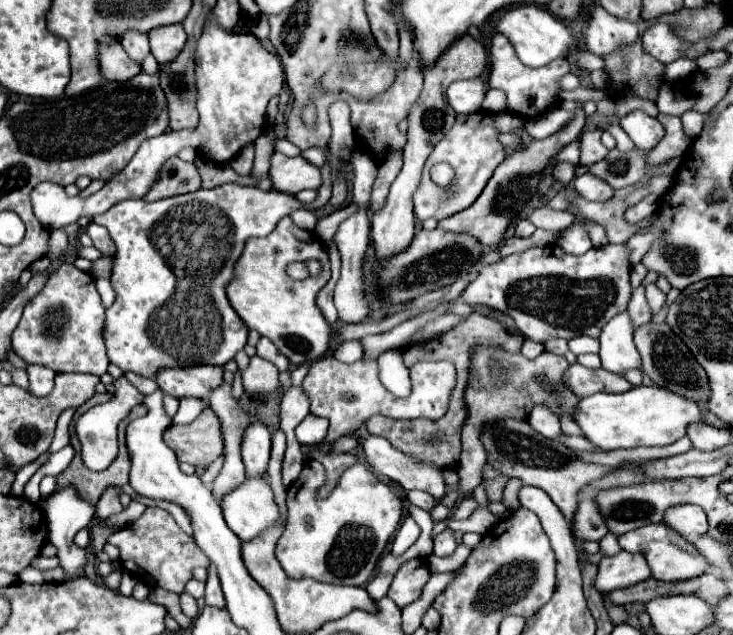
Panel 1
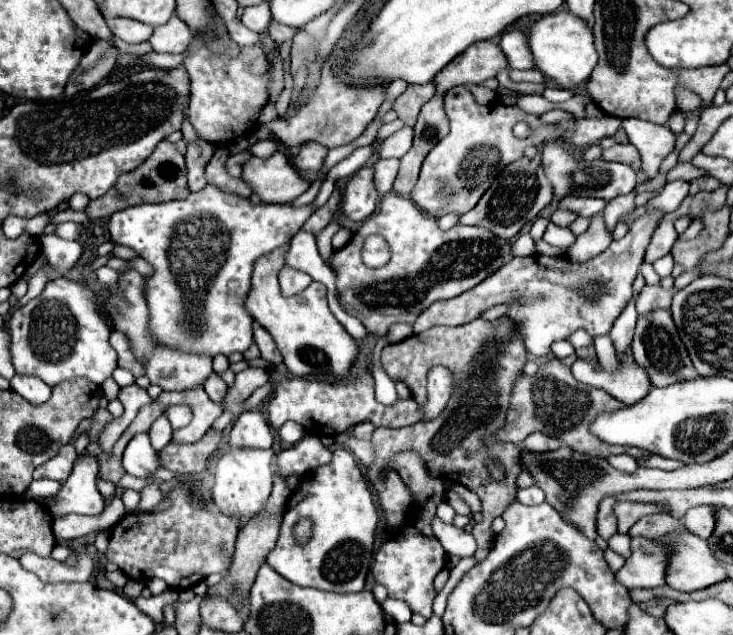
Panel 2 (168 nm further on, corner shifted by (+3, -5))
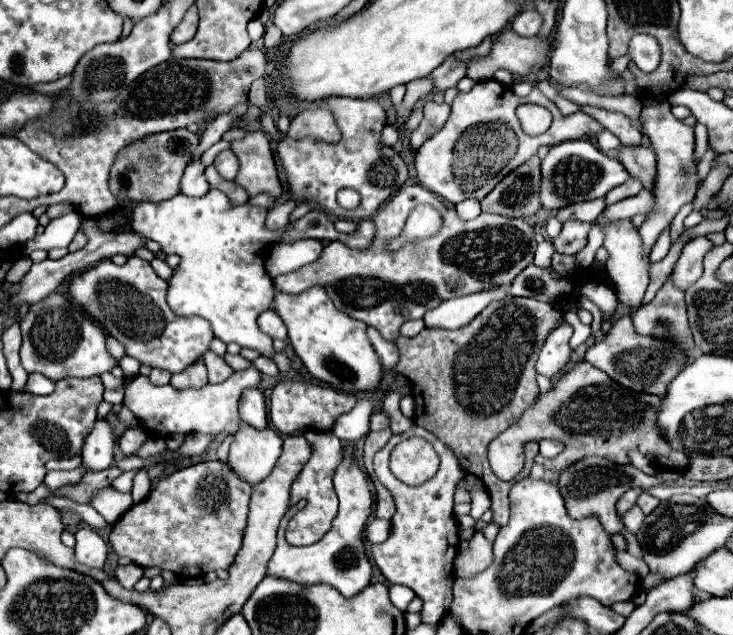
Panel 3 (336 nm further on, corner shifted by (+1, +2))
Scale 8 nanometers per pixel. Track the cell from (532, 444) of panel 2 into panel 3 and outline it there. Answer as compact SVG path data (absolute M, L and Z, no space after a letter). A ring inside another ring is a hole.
M540 440L538 446L540 446L540 454L542 454L544 458L554 458L554 456L558 456L558 454L562 452L562 448L564 448L564 444L562 444L560 440Z

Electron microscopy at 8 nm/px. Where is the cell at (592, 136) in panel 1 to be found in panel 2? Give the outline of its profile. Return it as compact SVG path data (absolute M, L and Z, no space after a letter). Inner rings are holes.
M632 143L614 145L614 147L606 149L606 151L602 153L602 159L604 159L604 161L618 161L618 163L630 165L630 167L634 167L634 171L640 171L640 169L642 169L640 153L638 153L638 149L636 149Z

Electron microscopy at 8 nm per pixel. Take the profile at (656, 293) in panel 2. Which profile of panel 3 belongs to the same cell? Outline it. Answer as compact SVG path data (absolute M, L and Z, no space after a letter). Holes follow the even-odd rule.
M706 236L690 240L674 266L674 270L668 276L668 282L672 282L676 288L686 290L690 284L694 284L702 276L702 258L712 248L712 242Z

